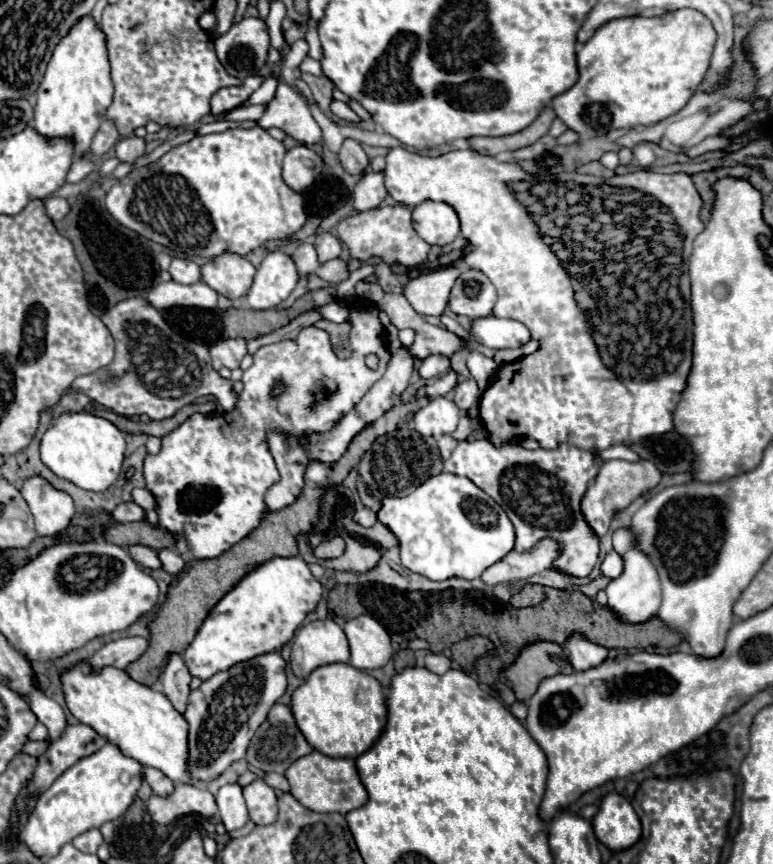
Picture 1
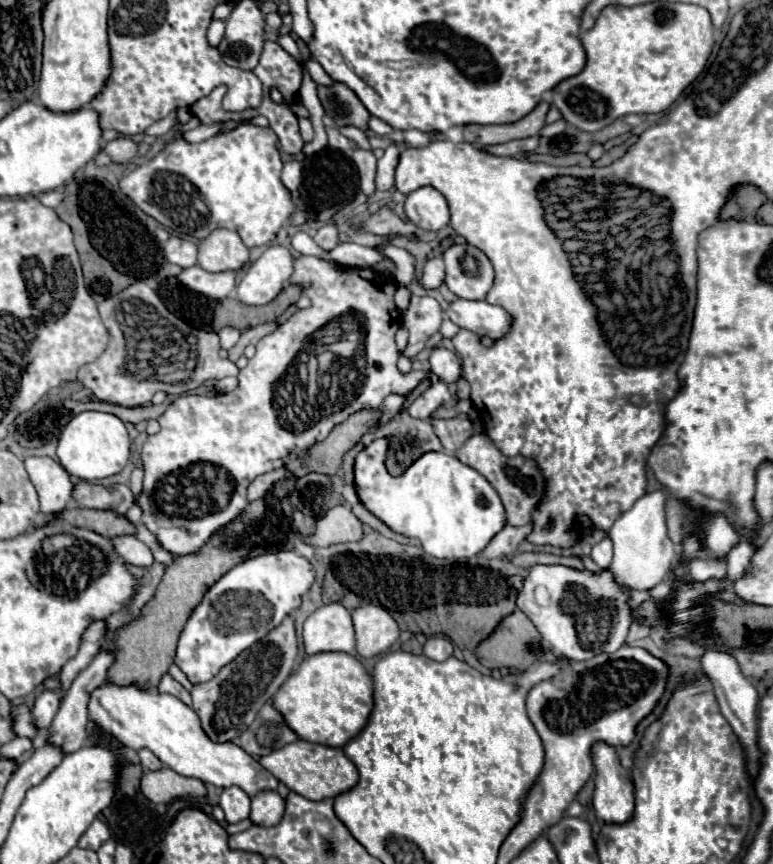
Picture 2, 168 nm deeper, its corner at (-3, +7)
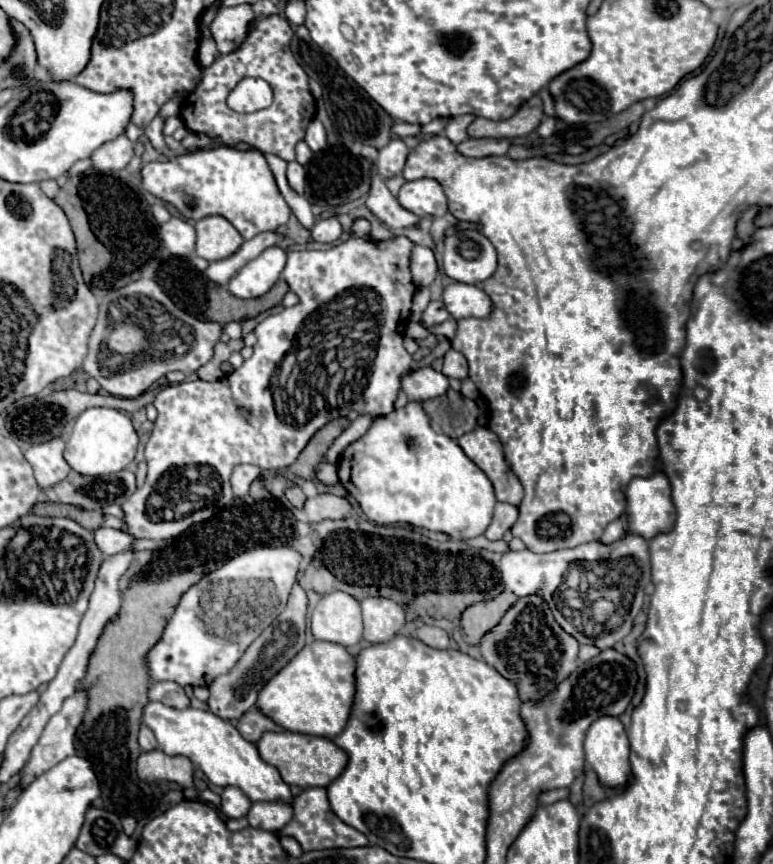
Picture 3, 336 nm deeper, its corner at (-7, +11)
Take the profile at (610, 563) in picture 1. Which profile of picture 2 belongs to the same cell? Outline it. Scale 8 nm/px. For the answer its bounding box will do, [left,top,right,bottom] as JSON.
[591,536,613,568]

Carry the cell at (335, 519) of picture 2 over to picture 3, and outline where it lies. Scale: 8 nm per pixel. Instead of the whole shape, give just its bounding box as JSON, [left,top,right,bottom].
[291,494,351,522]

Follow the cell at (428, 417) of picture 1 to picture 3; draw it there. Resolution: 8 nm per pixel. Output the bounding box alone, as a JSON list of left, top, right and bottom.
[401,368,449,402]

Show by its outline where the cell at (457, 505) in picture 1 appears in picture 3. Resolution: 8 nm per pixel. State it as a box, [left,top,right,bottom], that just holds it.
[339,402,497,542]

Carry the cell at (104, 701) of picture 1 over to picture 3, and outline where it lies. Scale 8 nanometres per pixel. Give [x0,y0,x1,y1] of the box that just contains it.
[141,702,289,802]

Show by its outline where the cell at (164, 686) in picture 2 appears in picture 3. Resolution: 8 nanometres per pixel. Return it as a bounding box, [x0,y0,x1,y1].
[149,682,189,708]

